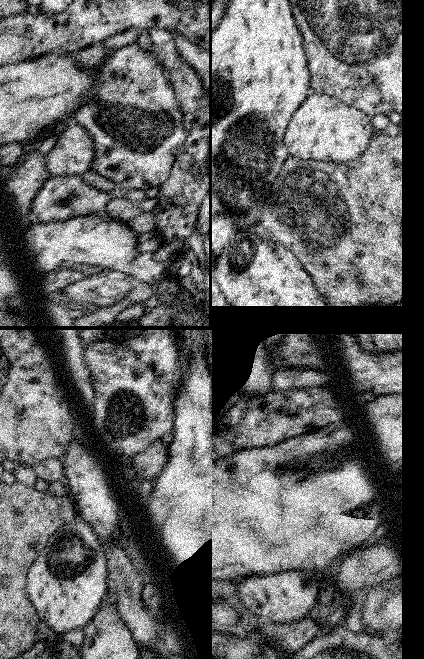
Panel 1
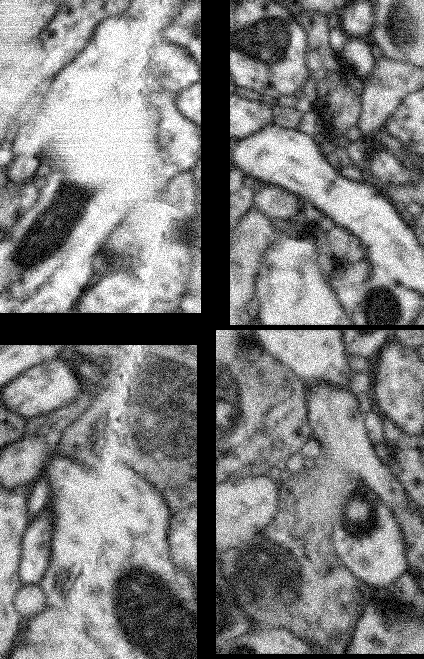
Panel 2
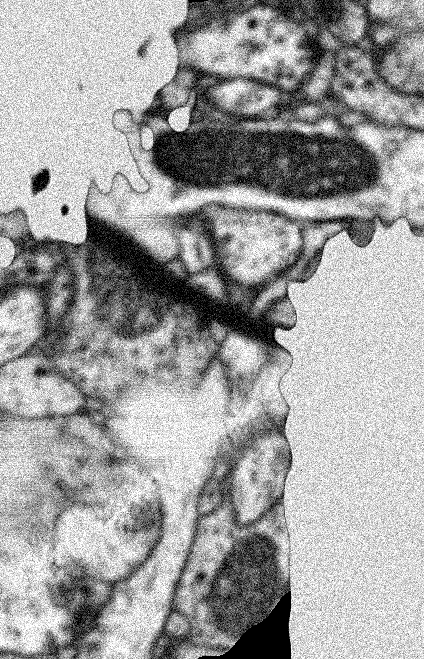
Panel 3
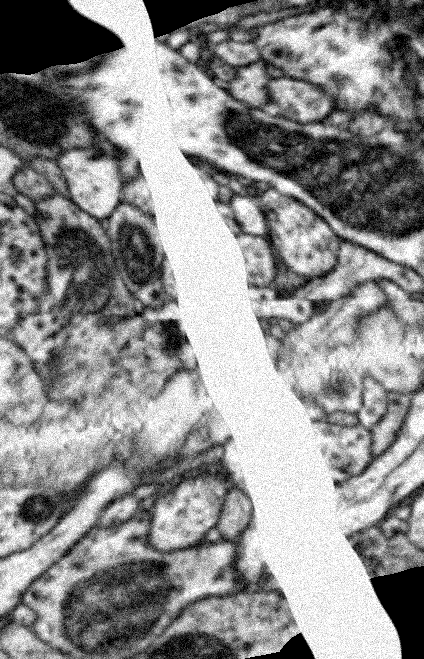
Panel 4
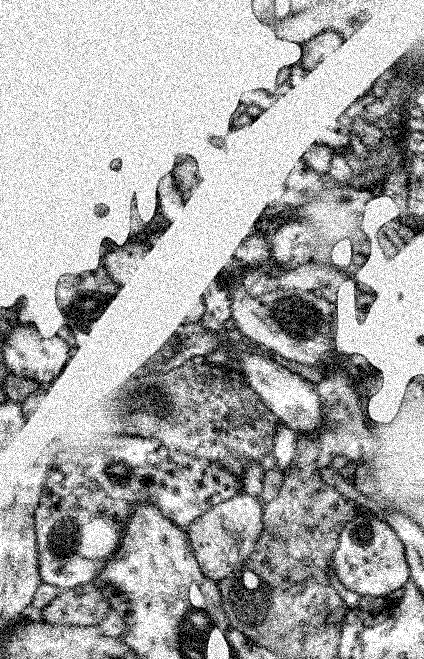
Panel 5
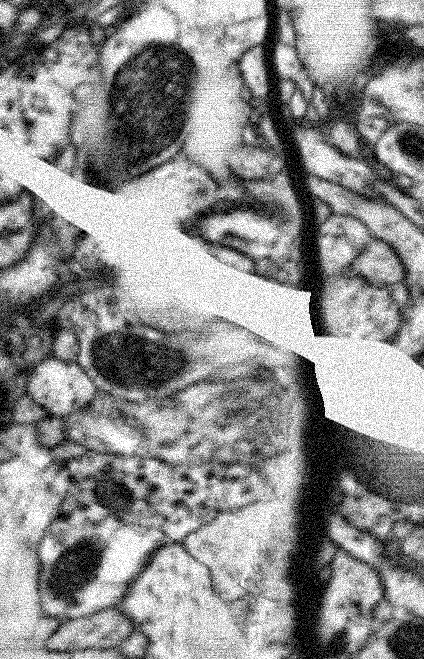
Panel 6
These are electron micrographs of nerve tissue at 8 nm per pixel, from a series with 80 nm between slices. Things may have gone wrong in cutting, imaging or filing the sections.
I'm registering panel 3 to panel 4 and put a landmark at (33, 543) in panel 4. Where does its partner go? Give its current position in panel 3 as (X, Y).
(151, 551)

